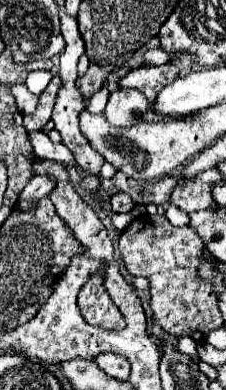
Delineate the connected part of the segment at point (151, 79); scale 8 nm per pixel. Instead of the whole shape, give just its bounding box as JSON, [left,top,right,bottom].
[118,63,180,101]

